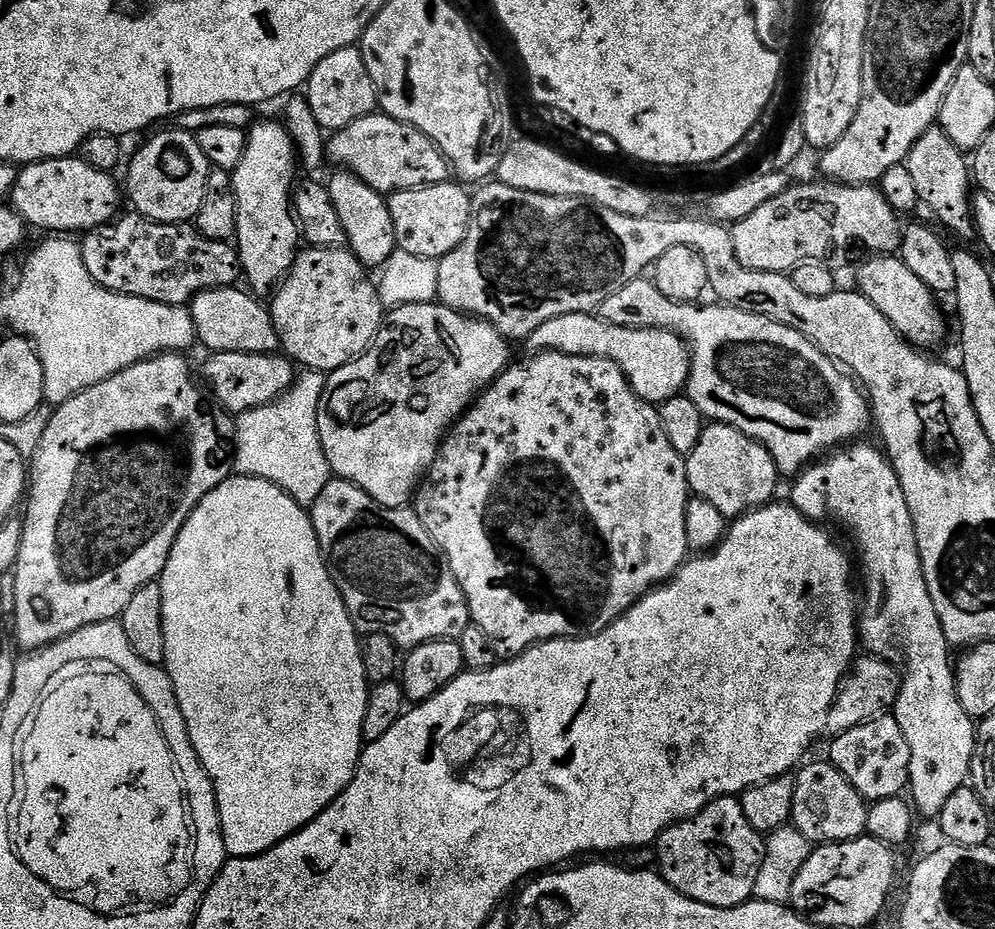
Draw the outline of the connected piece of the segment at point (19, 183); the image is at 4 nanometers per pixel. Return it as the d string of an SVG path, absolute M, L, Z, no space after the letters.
M75 155L60 156L56 160L39 160L33 164L25 164L19 169L16 177L16 185L12 187L10 193L10 206L15 210L20 217L24 220L24 223L31 226L33 229L41 228L42 231L48 232L44 234L76 234L72 232L80 232L79 234L87 234L96 228L102 228L105 224L111 224L121 215L122 209L120 209L120 196L122 200L122 188L116 185L117 177L110 172L99 172L94 170L94 166L86 166L86 162L77 158Z

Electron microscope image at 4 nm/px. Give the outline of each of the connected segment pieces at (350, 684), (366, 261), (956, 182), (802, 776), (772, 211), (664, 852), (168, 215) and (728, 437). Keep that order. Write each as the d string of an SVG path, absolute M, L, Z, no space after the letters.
M233 474L196 504L170 550L170 558L158 583L162 590L162 618L166 634L163 667L170 674L170 682L174 682L178 706L182 706L182 718L186 718L190 742L194 750L198 750L198 758L202 758L202 766L206 766L210 782L214 782L224 845L229 857L257 856L318 818L318 814L330 807L354 778L361 751L366 744L362 722L366 718L370 691L366 666L362 666L361 633L356 631L346 610L346 602L342 602L342 594L328 571L320 543L314 534L311 515L278 486L253 476Z
M336 170L332 180L327 181L330 198L334 198L334 210L338 210L338 218L342 222L342 230L346 230L347 247L365 268L379 270L398 249L394 234L394 218L390 218L390 210L385 193L374 190L362 182L353 172Z
M934 126L914 142L914 150L910 150L906 161L918 189L918 198L921 205L932 211L935 223L941 229L949 228L954 235L962 240L977 239L976 222L972 219L972 206L974 203L974 181L970 175L970 164L965 153L940 127Z
M831 762L807 764L805 763L794 776L796 789L794 790L794 810L791 819L794 827L813 846L841 844L865 835L868 831L866 818L869 805L864 797L858 794L858 790L854 790L846 774L839 772Z
M793 183L791 188L778 194L778 198L762 202L754 214L731 225L738 262L750 270L788 274L807 260L822 260L836 266L851 252L863 257L865 254L892 254L899 249L902 224L896 221L898 214L890 202L886 202L879 187L823 183Z
M723 796L710 802L697 816L681 824L671 824L654 845L654 860L664 880L686 898L709 904L715 908L733 908L753 899L754 882L758 882L758 870L764 861L765 837L742 814L742 806L735 796Z
M175 126L169 128L169 132L160 132L157 136L150 137L149 140L146 141L136 153L133 154L132 161L128 164L128 188L126 184L126 196L127 199L128 196L132 199L132 204L136 207L133 209L135 209L135 211L141 216L150 218L159 224L186 224L195 221L198 210L202 210L202 202L206 198L206 182L208 181L210 165L208 163L208 159L206 158L206 154L202 154L202 146L198 146L198 142L196 141L193 133L183 132L181 128Z
M709 423L686 463L691 495L711 502L729 522L773 503L778 481L774 458L764 444L734 426Z

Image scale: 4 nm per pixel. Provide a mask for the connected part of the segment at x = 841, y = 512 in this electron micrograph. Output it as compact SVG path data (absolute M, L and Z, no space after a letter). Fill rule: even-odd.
M853 442L843 450L836 450L827 458L813 463L795 477L796 485L792 488L790 503L793 508L813 522L833 520L841 524L852 535L856 548L861 552L858 556L858 576L864 579L862 588L862 607L858 616L858 636L869 653L881 656L897 670L902 670L900 693L896 699L894 715L906 744L910 746L909 778L907 787L912 790L911 803L915 811L924 816L939 818L944 813L946 802L956 799L959 788L969 783L970 762L974 758L974 742L976 741L976 724L972 717L962 710L962 702L956 693L956 674L954 656L951 656L950 645L942 630L942 622L938 622L938 610L934 610L934 602L930 598L930 590L926 586L926 578L920 561L918 538L914 530L914 518L910 514L910 506L906 506L906 494L902 494L902 482L892 469L892 463L879 447L868 442ZM876 588L884 588L884 601L880 609L876 609Z

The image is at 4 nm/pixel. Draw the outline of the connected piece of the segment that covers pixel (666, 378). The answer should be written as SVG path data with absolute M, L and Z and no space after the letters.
M590 312L550 318L550 322L542 322L542 326L528 336L526 344L532 347L533 353L561 352L606 358L623 370L639 400L657 406L681 395L687 389L688 375L692 373L692 353L676 332L667 332L664 328L623 328Z

